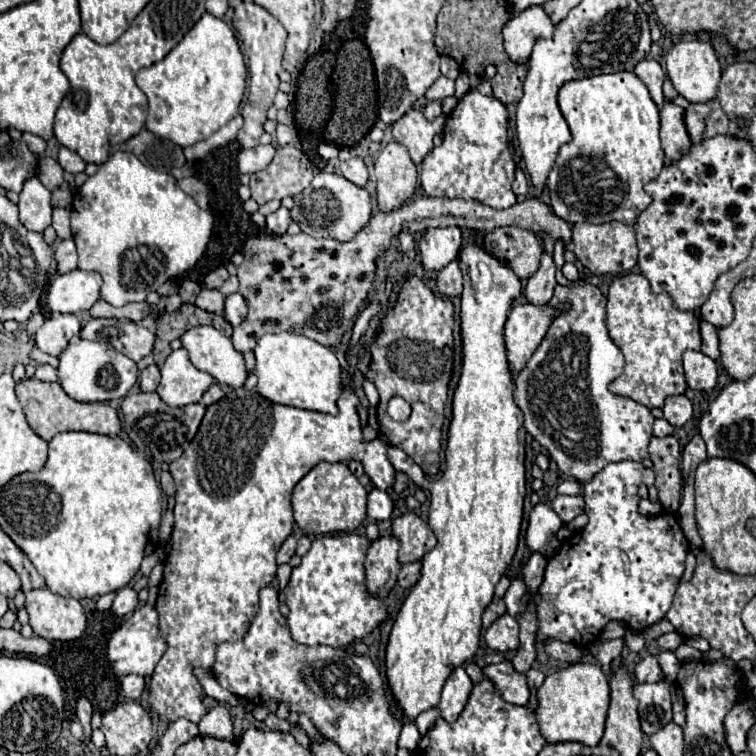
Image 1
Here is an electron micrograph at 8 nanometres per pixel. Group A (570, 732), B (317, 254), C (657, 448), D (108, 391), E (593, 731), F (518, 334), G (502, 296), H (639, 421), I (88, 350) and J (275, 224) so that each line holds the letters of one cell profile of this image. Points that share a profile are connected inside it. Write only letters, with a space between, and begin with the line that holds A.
A E
B
C
D I
F
G
H
J

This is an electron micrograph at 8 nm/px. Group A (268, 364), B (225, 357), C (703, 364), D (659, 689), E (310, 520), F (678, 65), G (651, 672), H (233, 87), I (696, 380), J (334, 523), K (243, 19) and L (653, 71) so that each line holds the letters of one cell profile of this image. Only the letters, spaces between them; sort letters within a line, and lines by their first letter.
A
B
C I
D
E J
F
G
H
K
L

